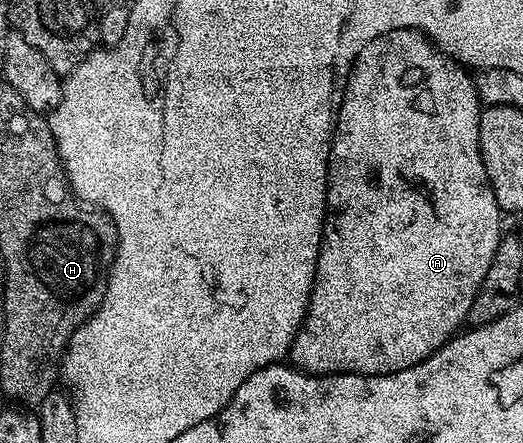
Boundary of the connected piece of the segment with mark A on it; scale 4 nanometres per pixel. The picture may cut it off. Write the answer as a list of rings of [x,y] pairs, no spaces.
[[[391,30],[370,40],[370,44],[362,48],[348,75],[344,100],[336,112],[332,147],[328,153],[328,209],[324,219],[324,235],[316,261],[308,312],[290,351],[291,361],[299,369],[309,374],[393,374],[429,358],[465,325],[470,304],[474,304],[474,296],[482,280],[486,280],[486,272],[490,272],[494,252],[498,252],[502,237],[502,211],[494,196],[494,188],[490,188],[486,168],[482,166],[478,140],[481,109],[473,75],[456,59],[443,54],[440,47],[425,38],[419,30]]]

